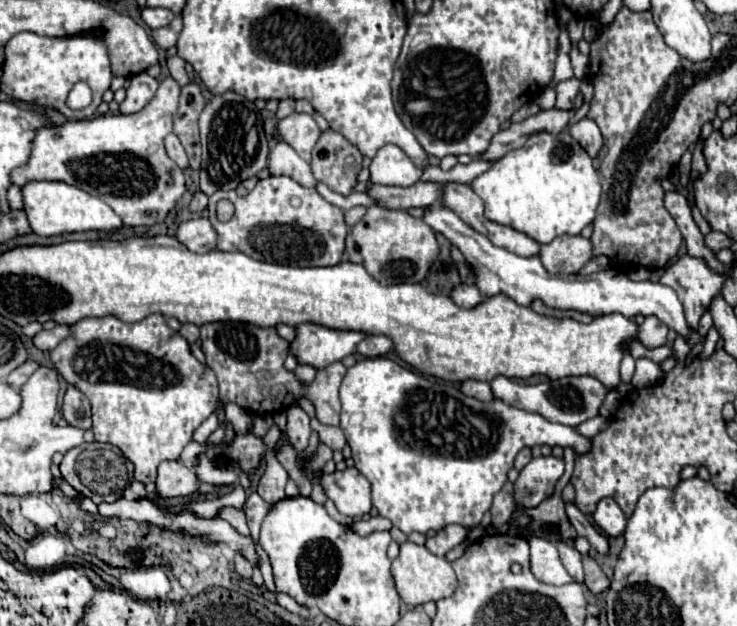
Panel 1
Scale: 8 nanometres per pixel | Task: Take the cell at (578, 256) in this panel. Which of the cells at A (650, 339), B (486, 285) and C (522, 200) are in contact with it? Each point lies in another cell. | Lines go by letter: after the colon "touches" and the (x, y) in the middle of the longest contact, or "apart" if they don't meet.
A: apart
B: touches (553, 273)
C: touches (561, 235)

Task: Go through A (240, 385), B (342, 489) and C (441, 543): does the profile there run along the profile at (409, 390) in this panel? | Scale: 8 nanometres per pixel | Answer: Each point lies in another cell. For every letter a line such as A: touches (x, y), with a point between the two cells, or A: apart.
A: touches (339, 397)
B: touches (369, 483)
C: touches (455, 523)

